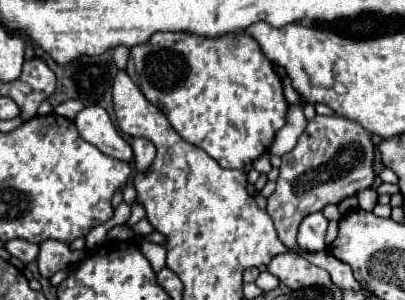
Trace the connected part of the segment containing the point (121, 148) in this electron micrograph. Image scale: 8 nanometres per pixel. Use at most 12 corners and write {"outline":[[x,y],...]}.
{"outline":[[103,108],[75,116],[83,140],[103,154],[133,162],[131,144]]}

